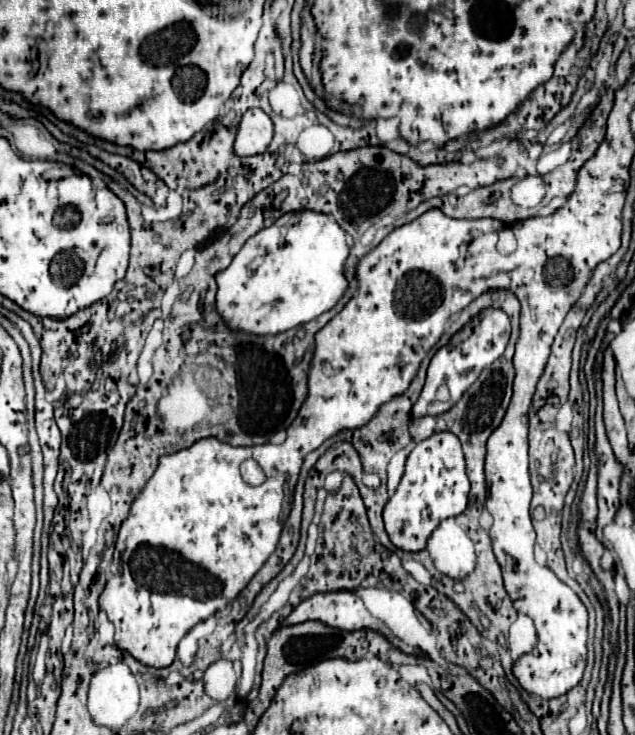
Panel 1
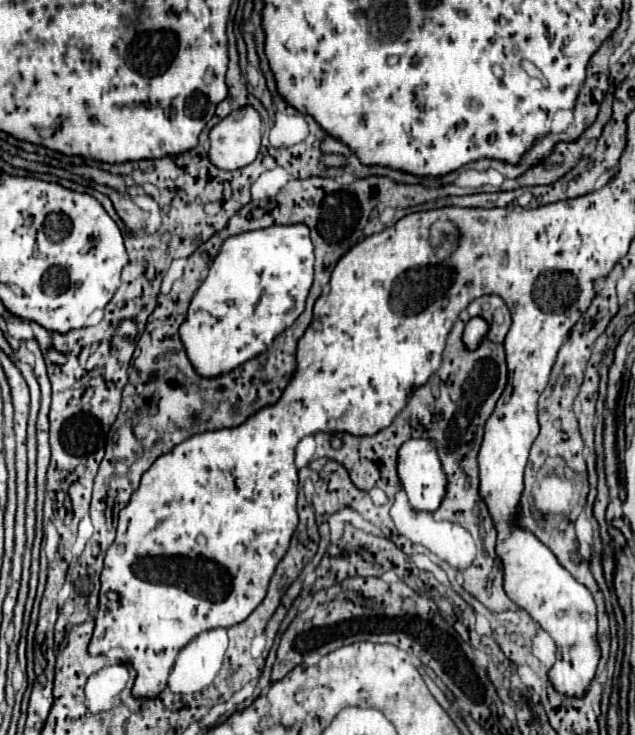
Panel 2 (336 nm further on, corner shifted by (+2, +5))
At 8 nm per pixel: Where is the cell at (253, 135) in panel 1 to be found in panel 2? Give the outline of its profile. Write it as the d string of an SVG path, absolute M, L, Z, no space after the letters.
M253 106L233 110L209 132L209 160L221 170L237 170L251 164L259 154L259 146L261 146L261 116Z

